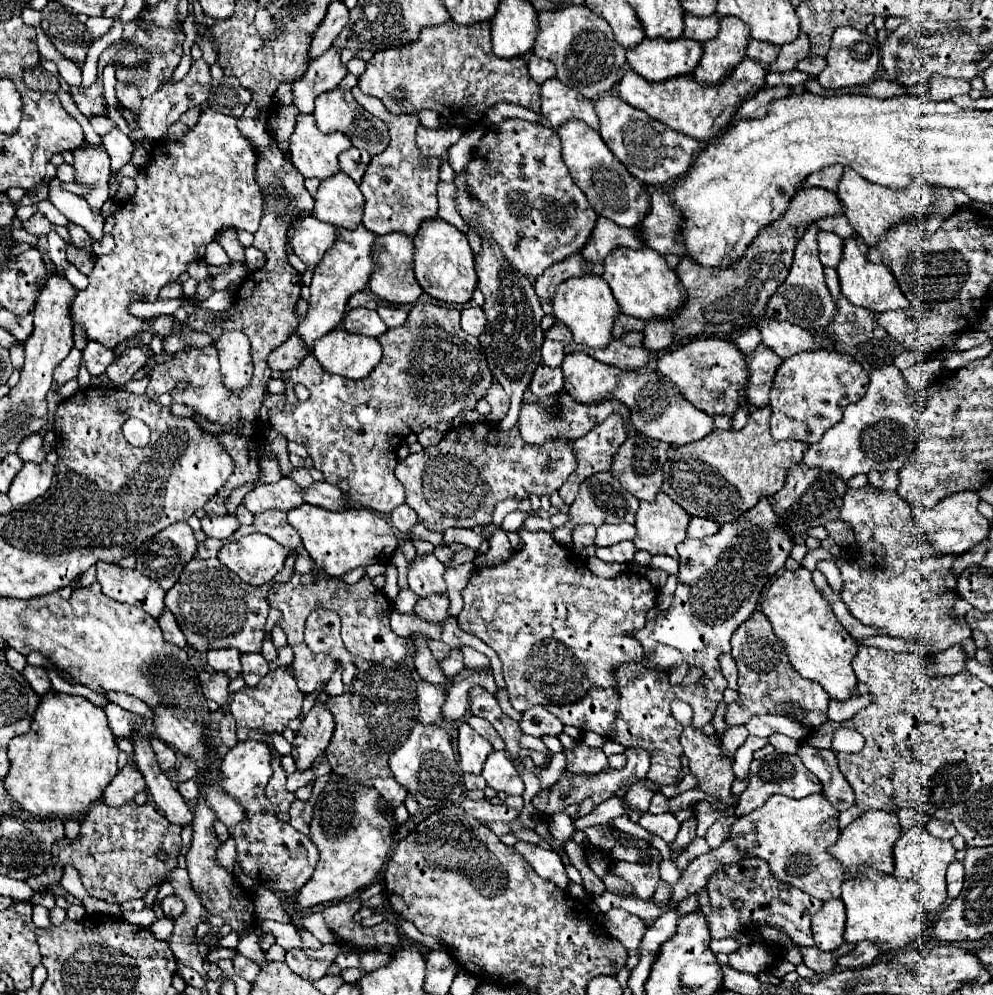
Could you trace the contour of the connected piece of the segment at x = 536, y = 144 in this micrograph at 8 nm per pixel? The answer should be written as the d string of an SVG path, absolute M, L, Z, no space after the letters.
M507 119L493 125L473 151L465 173L455 175L457 211L479 217L479 229L501 245L503 255L523 275L539 277L549 265L583 249L597 215L579 193L561 159L555 129L525 119Z

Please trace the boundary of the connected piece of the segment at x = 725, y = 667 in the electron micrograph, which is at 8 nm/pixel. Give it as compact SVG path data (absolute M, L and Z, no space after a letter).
M723 655L723 657L719 657L719 659L721 659L721 661L719 661L719 663L721 663L721 671L723 671L729 687L731 687L731 689L737 689L737 667L735 667L733 657L731 657L731 655Z

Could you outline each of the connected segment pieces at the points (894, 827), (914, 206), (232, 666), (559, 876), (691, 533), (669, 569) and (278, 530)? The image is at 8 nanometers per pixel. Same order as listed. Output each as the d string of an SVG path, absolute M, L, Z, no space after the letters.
M867 811L861 819L855 819L845 829L841 829L837 843L829 847L829 855L833 855L845 869L845 877L851 879L861 865L869 865L879 873L893 875L893 845L901 835L901 827L897 823L895 813L887 811Z
M845 167L845 173L839 181L839 189L837 195L845 207L845 217L849 221L849 225L853 227L853 231L869 245L875 247L891 227L909 221L909 219L921 219L925 225L925 233L931 235L939 229L939 223L945 221L947 217L951 217L957 211L955 199L947 193L941 197L939 203L935 203L935 195L933 189L929 185L911 185L911 189L903 189L903 191L895 191L877 183L871 183L863 177L859 177L853 169Z
M237 649L207 651L207 663L209 663L215 671L233 671L233 673L241 673L239 651L237 651Z
M517 841L513 847L515 847L517 853L521 853L521 855L527 859L527 863L535 869L537 875L541 875L541 877L545 877L545 879L553 879L555 885L557 885L559 889L563 889L563 891L567 889L569 879L567 879L567 875L565 875L563 863L561 863L561 859L559 859L559 855L557 855L555 851L543 849L543 847L539 847L539 845L525 843L525 841Z
M693 517L691 523L689 523L687 537L691 537L691 539L703 539L703 537L707 537L707 535L713 535L715 531L719 531L719 527L717 527L713 521Z
M656 555L652 557L649 567L638 567L637 570L638 573L644 575L645 571L647 571L647 569L649 568L661 569L666 571L668 574L677 575L679 571L679 564L677 560L671 557L664 555Z
M267 509L263 513L257 513L253 525L239 527L231 537L225 539L225 543L237 541L237 539L241 539L245 535L251 535L251 533L263 533L263 535L275 539L277 543L283 543L291 551L297 551L301 547L299 535L287 523L287 515L283 511L277 511L277 509Z

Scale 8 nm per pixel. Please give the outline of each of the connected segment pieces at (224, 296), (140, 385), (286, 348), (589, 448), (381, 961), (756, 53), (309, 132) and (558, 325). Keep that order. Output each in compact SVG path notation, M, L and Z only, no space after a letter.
M221 290L214 292L208 299L202 301L196 306L211 311L223 311L229 309L233 302L232 295L227 290Z
M144 377L139 381L130 381L125 385L115 385L115 383L111 383L110 387L115 387L115 389L121 389L123 391L129 391L136 394L144 394L149 383L149 378Z
M291 335L291 345L283 345L277 347L271 355L269 355L269 367L273 371L287 371L293 369L295 365L299 365L299 359L303 359L309 351L305 349L303 341L297 335Z
M613 413L595 429L591 429L591 433L571 441L571 449L577 459L577 469L567 477L567 481L559 489L559 495L567 505L575 501L579 493L579 485L587 477L599 471L609 471L613 455L623 445L627 435L629 433L625 429L623 417Z
M367 951L361 955L361 967L365 971L375 971L379 967L385 967L385 965L389 965L389 961L391 961L391 955L385 955L379 951Z
M751 39L751 41L749 41L749 47L747 47L747 57L751 57L753 61L771 65L771 63L775 63L779 51L781 51L781 49L775 47L775 45L767 45L767 43L763 43L763 41Z
M299 115L295 131L289 141L291 161L303 173L303 177L327 179L339 173L337 155L347 151L351 141L345 133L321 133L315 117Z
M555 321L553 327L545 333L547 339L553 339L553 341L561 341L565 345L565 351L571 353L575 351L575 343L573 343L573 337L571 337L571 331L561 323L561 321Z

